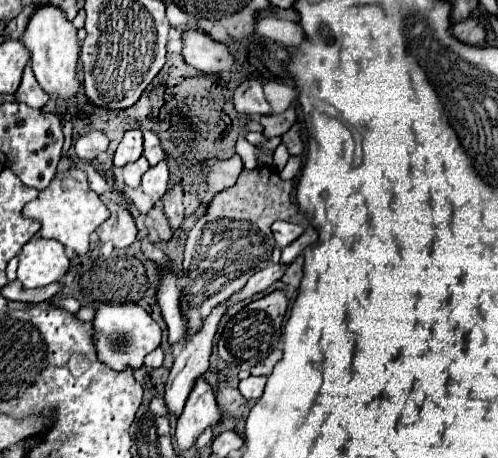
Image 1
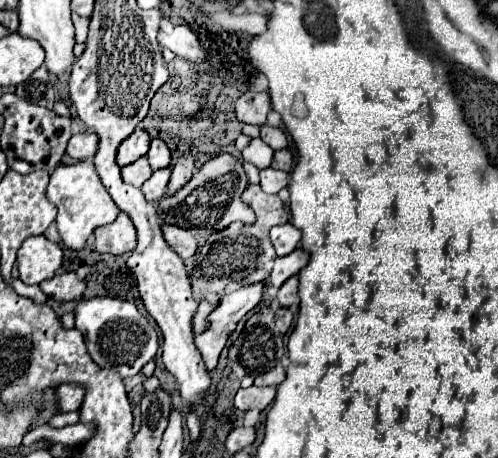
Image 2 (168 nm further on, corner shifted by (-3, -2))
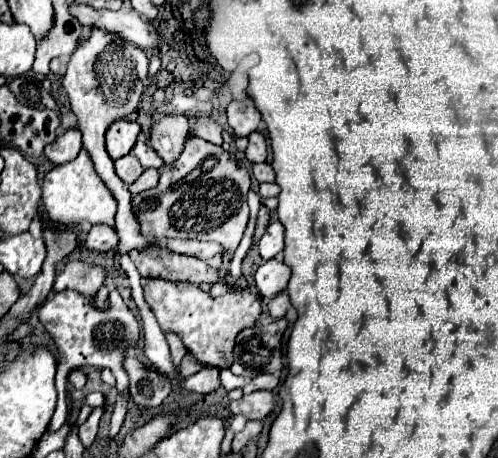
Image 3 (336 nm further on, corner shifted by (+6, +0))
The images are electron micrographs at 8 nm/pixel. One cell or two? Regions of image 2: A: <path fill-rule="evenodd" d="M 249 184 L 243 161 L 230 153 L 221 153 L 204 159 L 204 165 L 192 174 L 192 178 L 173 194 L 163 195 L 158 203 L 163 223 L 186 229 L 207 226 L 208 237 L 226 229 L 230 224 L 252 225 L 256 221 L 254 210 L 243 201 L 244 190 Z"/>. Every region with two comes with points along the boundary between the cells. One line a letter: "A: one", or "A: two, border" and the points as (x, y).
A: one

